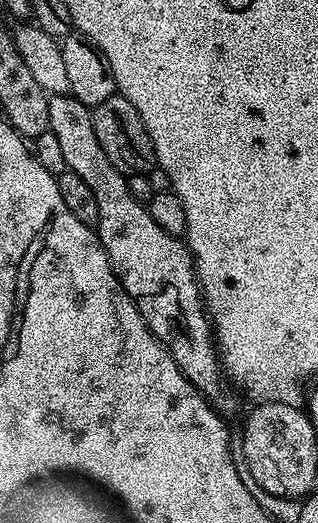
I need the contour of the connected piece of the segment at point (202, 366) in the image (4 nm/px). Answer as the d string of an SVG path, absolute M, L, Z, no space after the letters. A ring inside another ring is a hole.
M68 93L49 96L48 106L48 128L62 146L68 172L79 175L90 191L94 191L94 199L98 202L98 223L94 228L100 234L114 275L138 307L148 330L168 347L168 354L189 383L209 399L222 396L226 383L208 310L204 308L200 283L196 280L192 252L181 238L162 231L162 227L154 223L145 202L130 195L128 177L106 159L106 151L102 151L102 143L98 143L98 135L94 135L92 109Z

